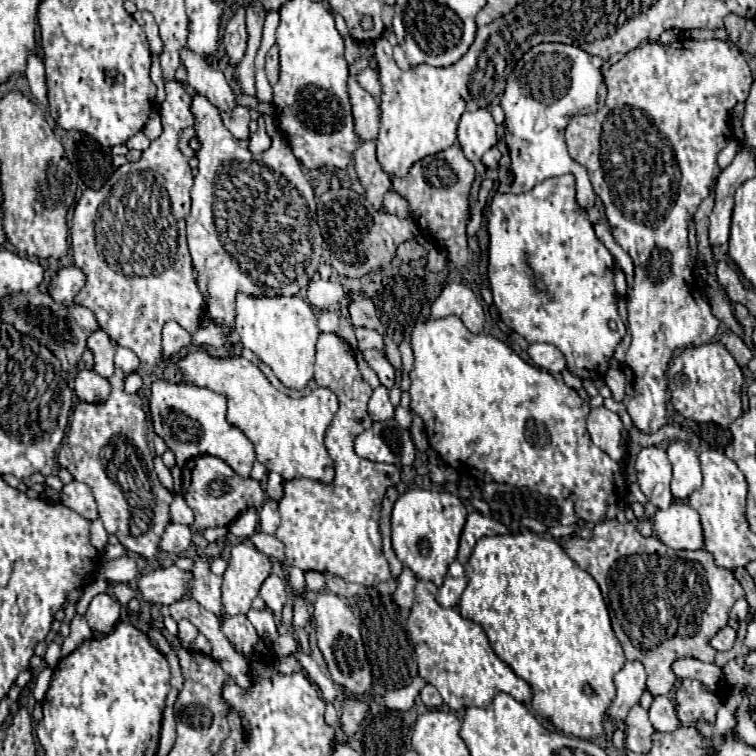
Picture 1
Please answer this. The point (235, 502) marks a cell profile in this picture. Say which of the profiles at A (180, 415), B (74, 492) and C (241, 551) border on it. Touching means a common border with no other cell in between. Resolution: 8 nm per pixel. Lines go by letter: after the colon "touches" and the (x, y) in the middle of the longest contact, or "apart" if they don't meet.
A: touches (221, 459)
B: apart
C: apart

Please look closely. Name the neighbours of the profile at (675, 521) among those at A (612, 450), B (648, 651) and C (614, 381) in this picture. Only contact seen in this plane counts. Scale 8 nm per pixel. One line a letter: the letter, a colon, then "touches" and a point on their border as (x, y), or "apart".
A: apart
B: touches (673, 548)
C: apart

